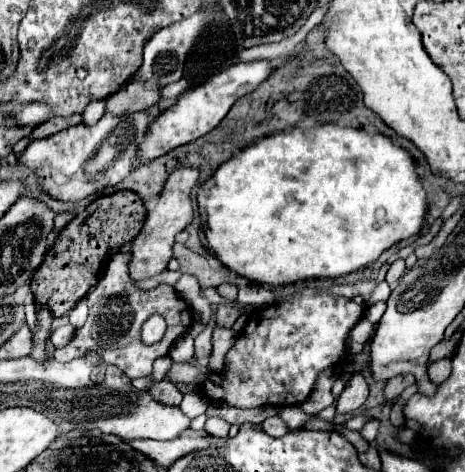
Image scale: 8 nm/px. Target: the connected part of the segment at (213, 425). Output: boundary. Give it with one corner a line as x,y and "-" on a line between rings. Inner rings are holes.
208,417
204,429
206,429
210,435
214,435
214,437
226,437
228,431
230,431
230,423
226,423
226,421
220,419
220,417

